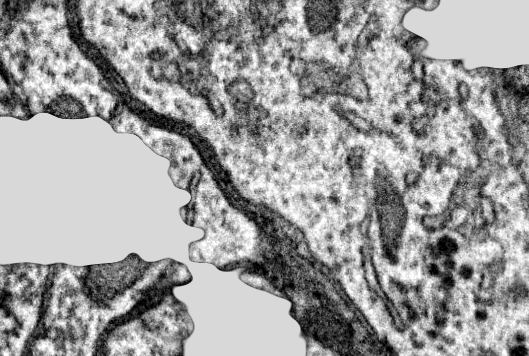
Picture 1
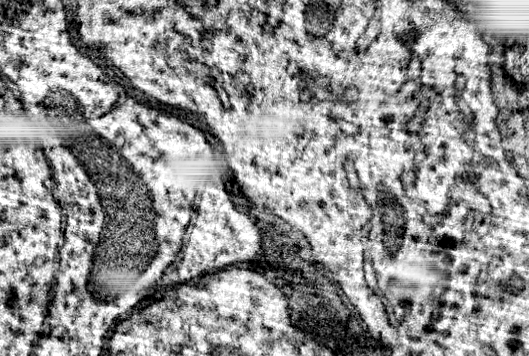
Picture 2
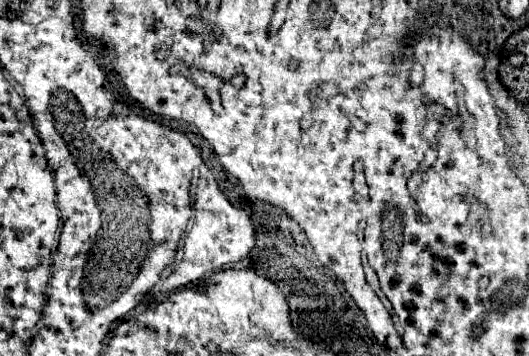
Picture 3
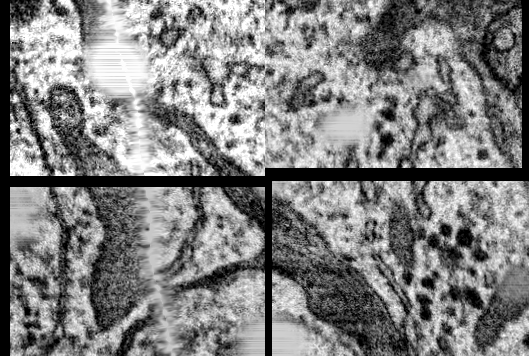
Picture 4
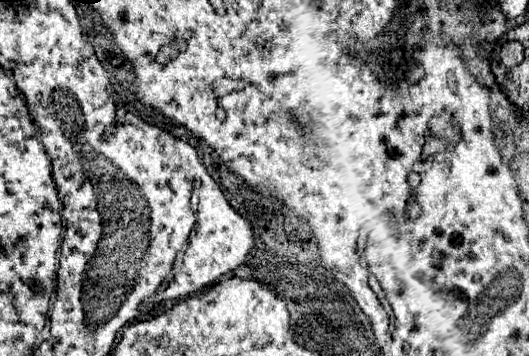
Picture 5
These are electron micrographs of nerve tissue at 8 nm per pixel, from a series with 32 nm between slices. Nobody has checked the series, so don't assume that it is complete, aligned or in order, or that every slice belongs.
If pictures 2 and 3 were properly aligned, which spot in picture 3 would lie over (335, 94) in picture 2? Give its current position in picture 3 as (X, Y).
(344, 88)

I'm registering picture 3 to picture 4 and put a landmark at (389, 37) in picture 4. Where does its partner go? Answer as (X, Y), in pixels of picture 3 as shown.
(403, 52)

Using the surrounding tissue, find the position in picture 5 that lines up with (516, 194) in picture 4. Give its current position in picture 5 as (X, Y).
(511, 200)

